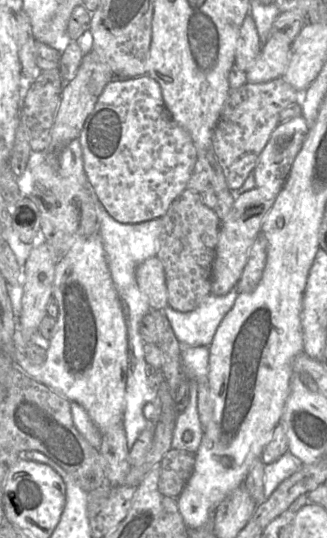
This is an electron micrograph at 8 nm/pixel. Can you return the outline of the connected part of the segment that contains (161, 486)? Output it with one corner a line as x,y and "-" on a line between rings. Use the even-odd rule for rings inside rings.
170,449
161,459
158,489
165,496
177,498
189,480
195,464
195,453

